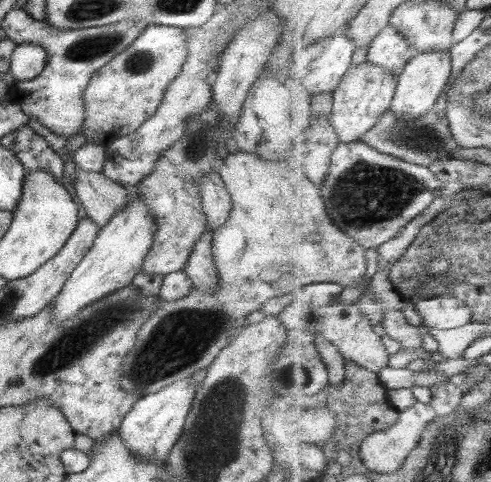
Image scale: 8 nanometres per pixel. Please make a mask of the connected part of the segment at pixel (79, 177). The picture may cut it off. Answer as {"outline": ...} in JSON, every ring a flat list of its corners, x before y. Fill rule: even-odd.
{"outline":[[75,168,74,179,74,195,86,211,86,217,96,227,102,228,112,215,126,206,129,193,126,187,108,180,101,172,84,172]]}

